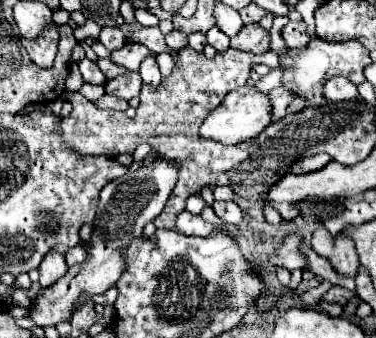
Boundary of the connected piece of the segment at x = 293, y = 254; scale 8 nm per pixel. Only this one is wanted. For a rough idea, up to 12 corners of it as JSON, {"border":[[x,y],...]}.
{"border":[[286,235],[282,247],[274,251],[274,265],[294,271],[306,267],[300,253],[302,235]]}

